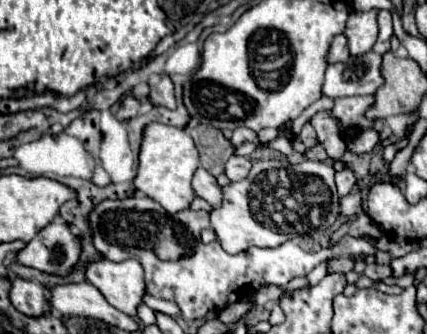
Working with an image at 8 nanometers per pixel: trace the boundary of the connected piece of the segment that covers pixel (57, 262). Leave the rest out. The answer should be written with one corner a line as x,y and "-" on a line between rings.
64,223
46,225
32,241
18,251
16,261
40,271
66,275
78,261
80,245

